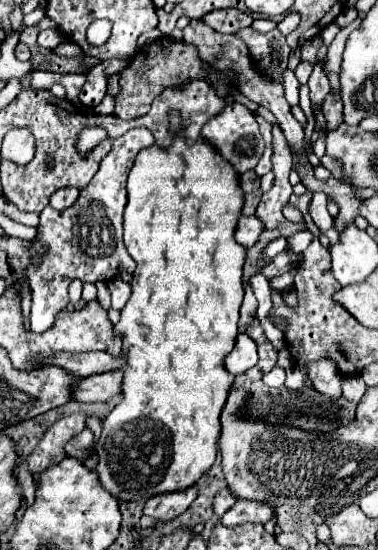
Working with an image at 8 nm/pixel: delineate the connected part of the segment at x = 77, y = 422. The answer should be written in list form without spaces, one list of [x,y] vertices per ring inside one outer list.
[[[71,414],[61,418],[59,422],[55,422],[45,436],[41,438],[41,442],[37,444],[35,452],[31,452],[31,456],[27,456],[29,462],[29,472],[31,474],[41,474],[47,468],[59,464],[63,458],[67,458],[69,454],[65,452],[65,444],[79,432],[85,430],[83,426],[83,418],[85,414]]]

